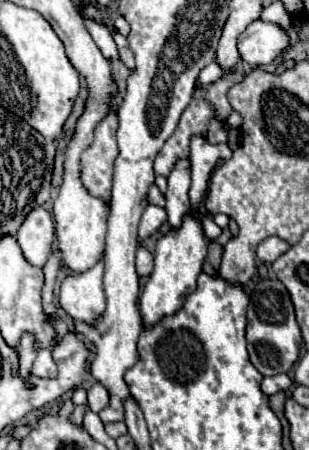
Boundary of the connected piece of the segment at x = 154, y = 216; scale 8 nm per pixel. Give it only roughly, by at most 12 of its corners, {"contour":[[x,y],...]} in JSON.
{"contour":[[149,205],[141,217],[139,237],[143,243],[167,219],[165,209]]}

